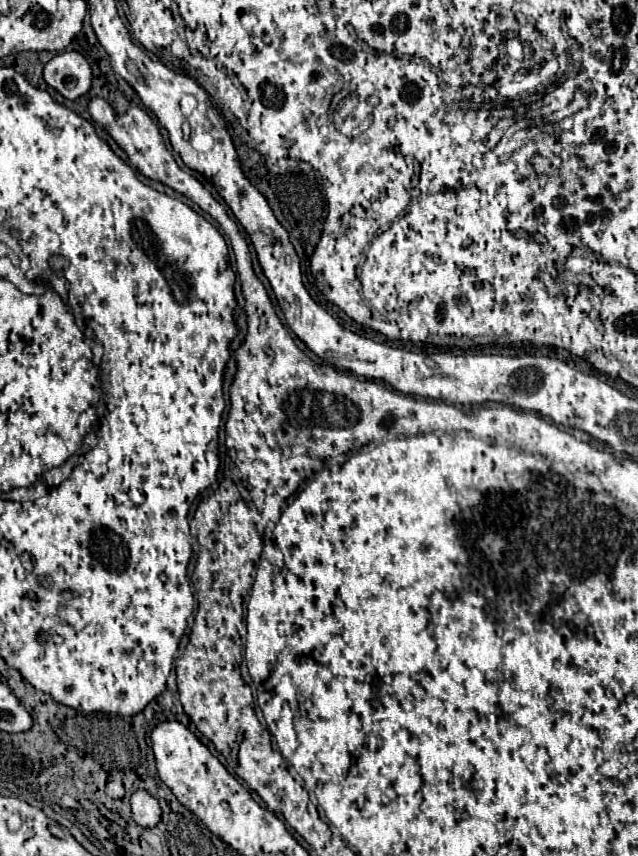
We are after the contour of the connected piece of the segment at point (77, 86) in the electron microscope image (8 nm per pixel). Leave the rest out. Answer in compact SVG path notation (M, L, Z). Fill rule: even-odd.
M66 51L46 63L44 79L62 97L78 99L92 85L92 69L78 51Z

